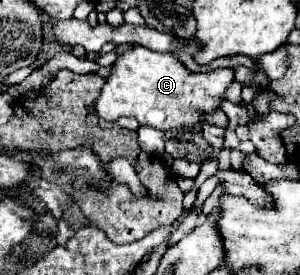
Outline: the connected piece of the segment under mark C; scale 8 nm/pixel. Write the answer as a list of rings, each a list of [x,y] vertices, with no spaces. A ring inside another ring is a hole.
[[[135,46],[117,58],[95,108],[97,114],[107,122],[113,122],[121,116],[131,116],[137,118],[141,126],[151,126],[157,130],[199,126],[205,124],[207,114],[221,108],[221,102],[225,100],[225,90],[233,82],[233,68],[217,68],[213,72],[191,72],[175,54],[153,52],[145,46]]]

